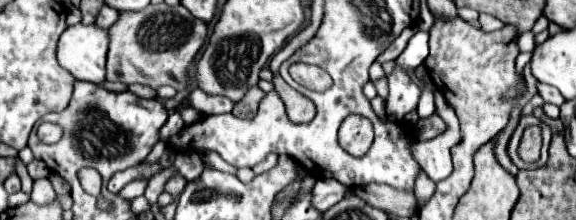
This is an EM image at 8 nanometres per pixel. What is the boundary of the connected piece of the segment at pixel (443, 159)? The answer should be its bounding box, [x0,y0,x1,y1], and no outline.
[414,91,460,181]

